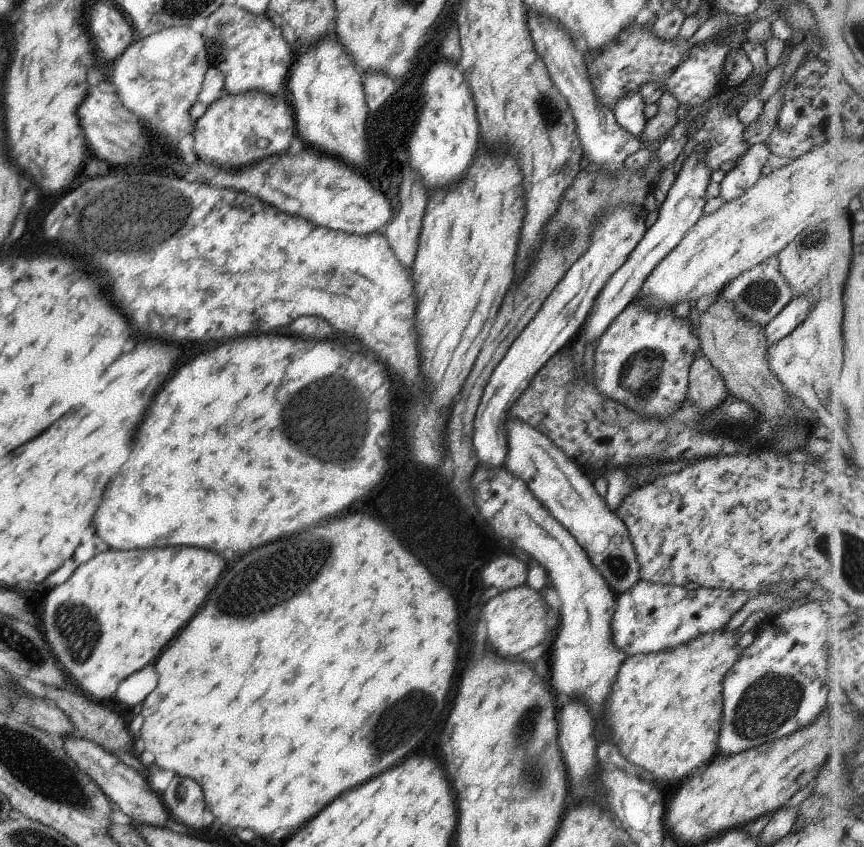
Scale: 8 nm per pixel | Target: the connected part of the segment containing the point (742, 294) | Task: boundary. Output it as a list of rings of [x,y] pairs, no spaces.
[[[770,256],[730,280],[721,290],[722,297],[733,303],[734,309],[746,319],[764,327],[793,297],[793,290],[781,276],[778,269],[778,258]]]

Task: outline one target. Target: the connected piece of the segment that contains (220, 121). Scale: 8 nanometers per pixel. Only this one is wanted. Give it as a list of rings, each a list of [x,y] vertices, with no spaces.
[[[245,91],[236,95],[226,93],[206,106],[205,112],[194,122],[192,151],[195,159],[215,163],[216,167],[240,169],[269,155],[280,155],[296,141],[292,108],[282,98],[261,91]]]

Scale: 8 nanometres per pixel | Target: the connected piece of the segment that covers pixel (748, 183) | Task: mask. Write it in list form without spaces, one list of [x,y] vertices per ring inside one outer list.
[[[764,143],[749,145],[720,181],[720,197],[724,201],[735,200],[751,188],[761,176],[761,168],[767,164],[767,156],[771,153]]]

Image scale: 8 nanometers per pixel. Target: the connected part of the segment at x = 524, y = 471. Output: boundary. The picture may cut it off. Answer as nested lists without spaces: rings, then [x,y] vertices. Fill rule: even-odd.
[[[509,420],[505,428],[509,448],[505,468],[511,474],[519,476],[533,492],[533,496],[551,512],[551,516],[567,528],[567,532],[575,538],[591,564],[615,594],[632,589],[641,578],[638,575],[640,568],[626,526],[614,511],[607,508],[604,499],[597,495],[587,476],[581,478],[581,472],[575,468],[571,460],[567,460],[565,464],[563,452],[549,444],[549,438],[545,438],[531,426],[515,424],[515,420]]]

